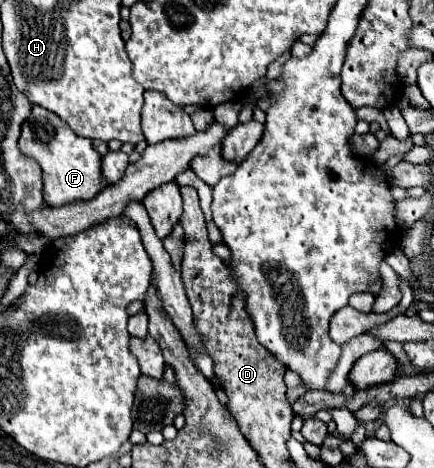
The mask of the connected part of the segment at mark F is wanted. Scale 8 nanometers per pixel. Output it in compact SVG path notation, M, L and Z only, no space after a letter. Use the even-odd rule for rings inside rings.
M32 106L32 116L22 124L22 136L18 144L26 156L36 158L42 166L44 202L49 207L90 200L106 186L100 172L100 154L92 148L90 140L76 136L64 120L40 106Z

